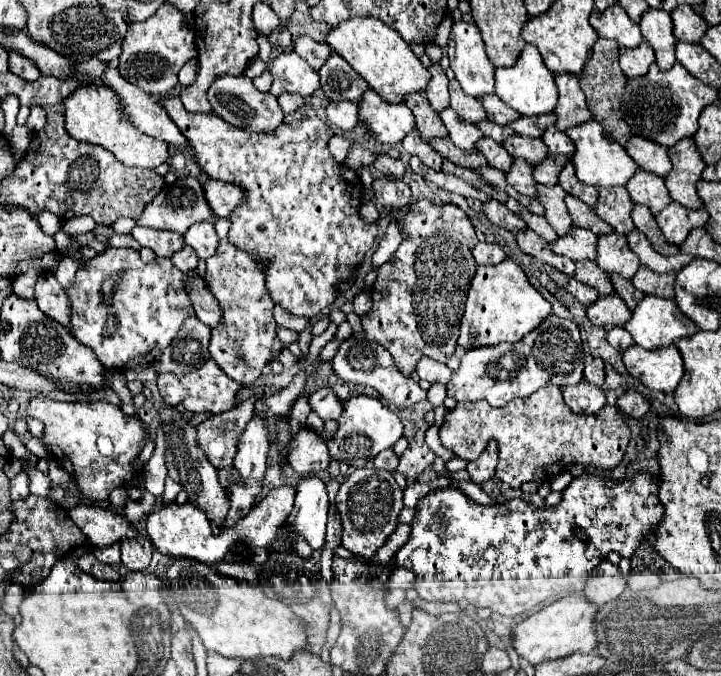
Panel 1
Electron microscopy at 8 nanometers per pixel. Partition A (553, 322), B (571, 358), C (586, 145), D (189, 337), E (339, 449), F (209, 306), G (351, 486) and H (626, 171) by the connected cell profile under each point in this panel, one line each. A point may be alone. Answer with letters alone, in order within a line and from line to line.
A B
C H
D
E
F
G

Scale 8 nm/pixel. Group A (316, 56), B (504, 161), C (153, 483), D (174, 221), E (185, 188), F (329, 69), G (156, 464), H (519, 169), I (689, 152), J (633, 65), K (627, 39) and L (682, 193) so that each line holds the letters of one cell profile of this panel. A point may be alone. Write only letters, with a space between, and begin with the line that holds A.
A
B
C G
D E
F
H
I L
J
K

